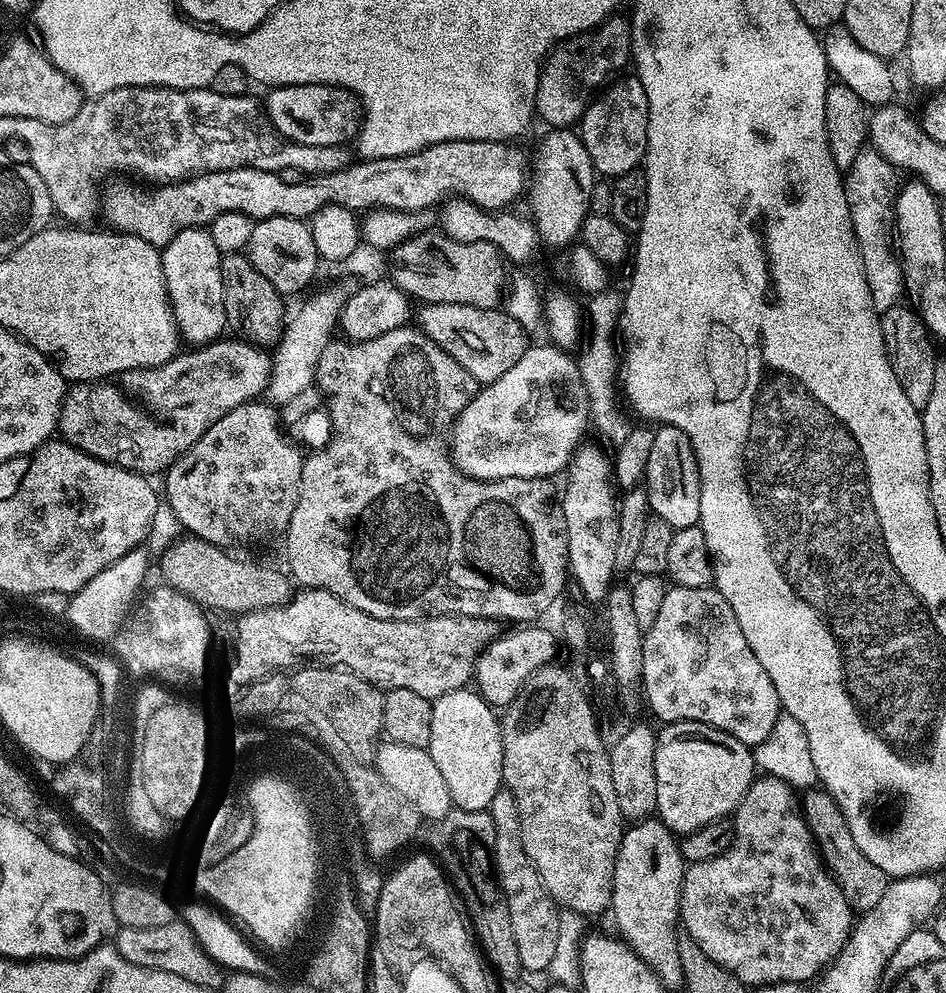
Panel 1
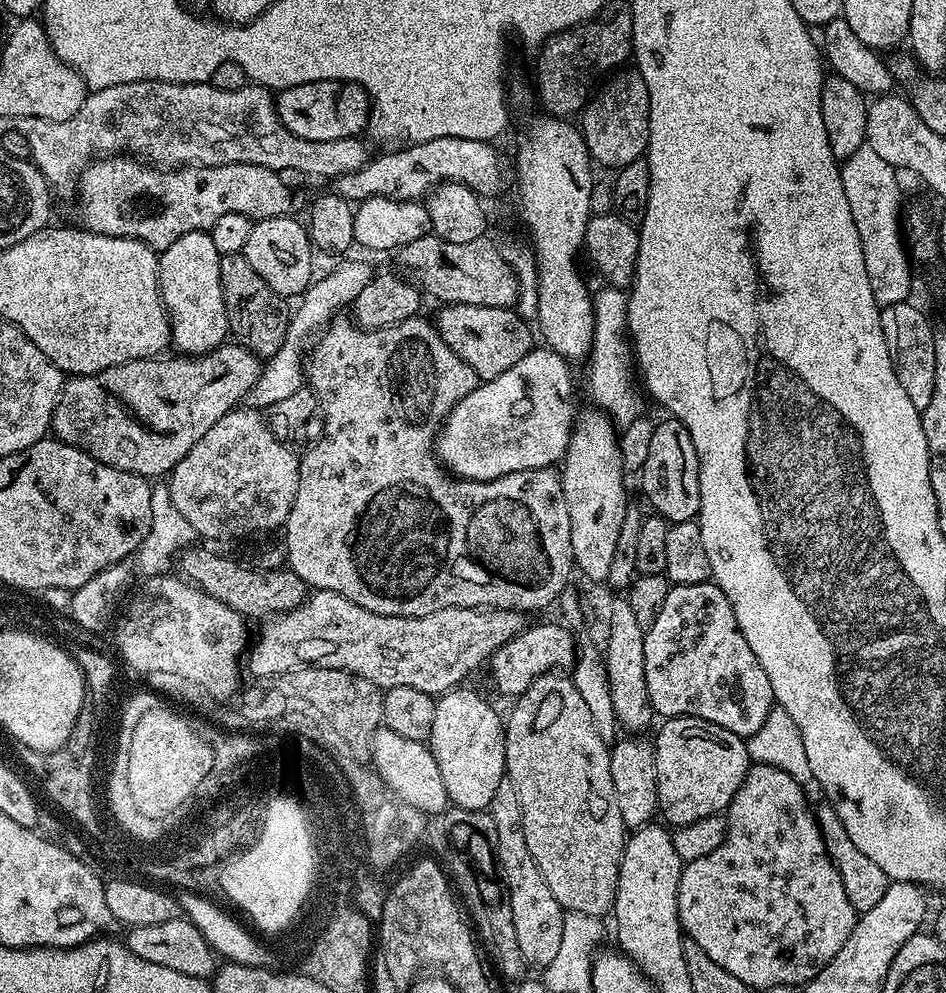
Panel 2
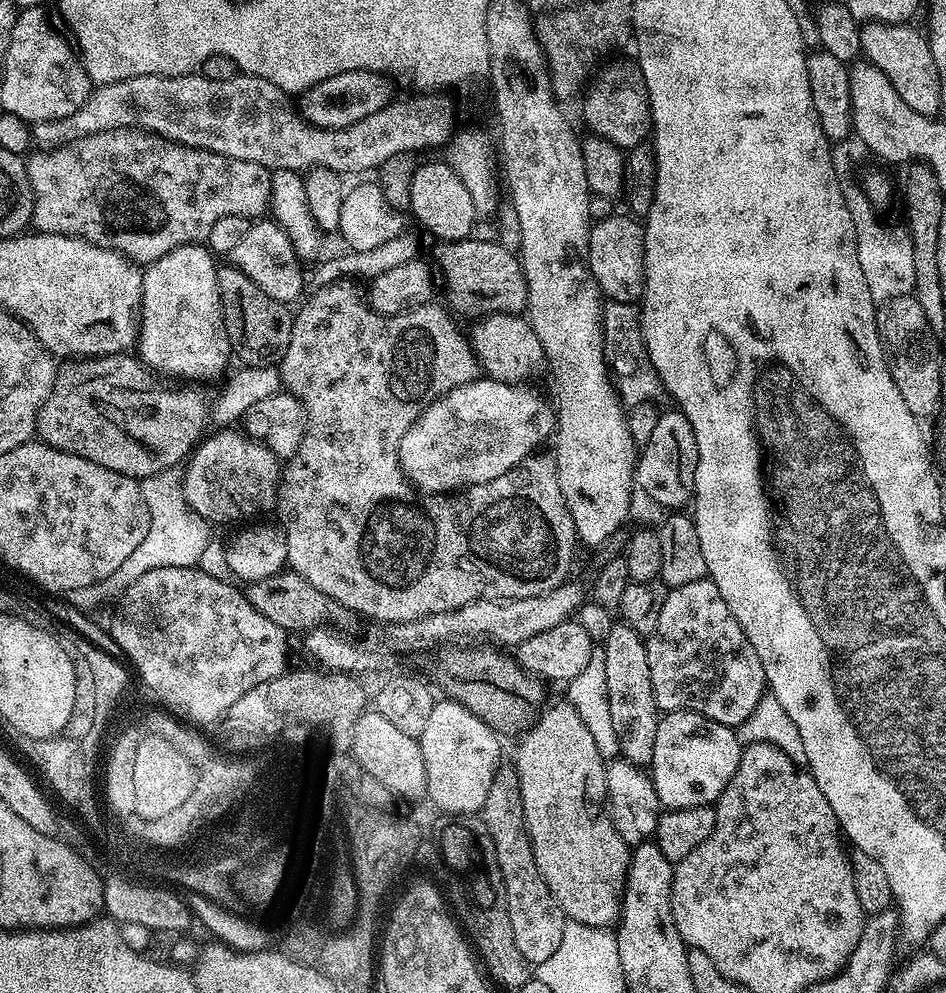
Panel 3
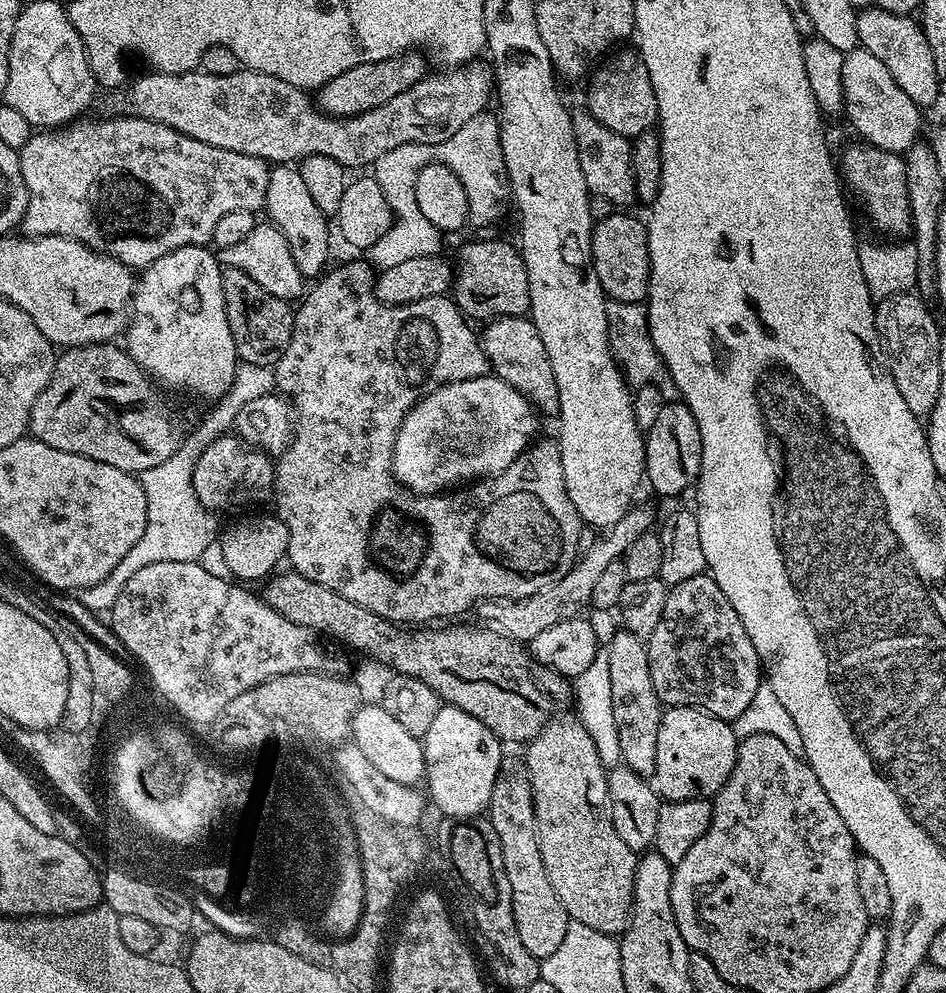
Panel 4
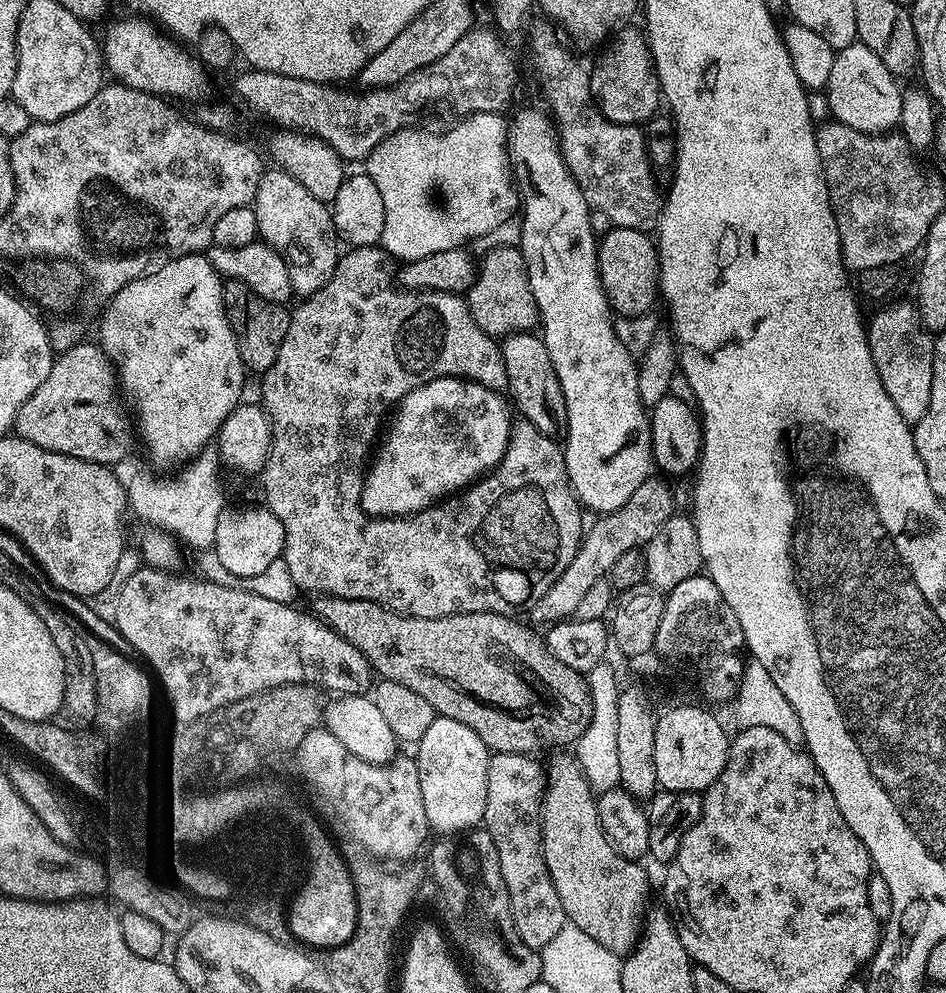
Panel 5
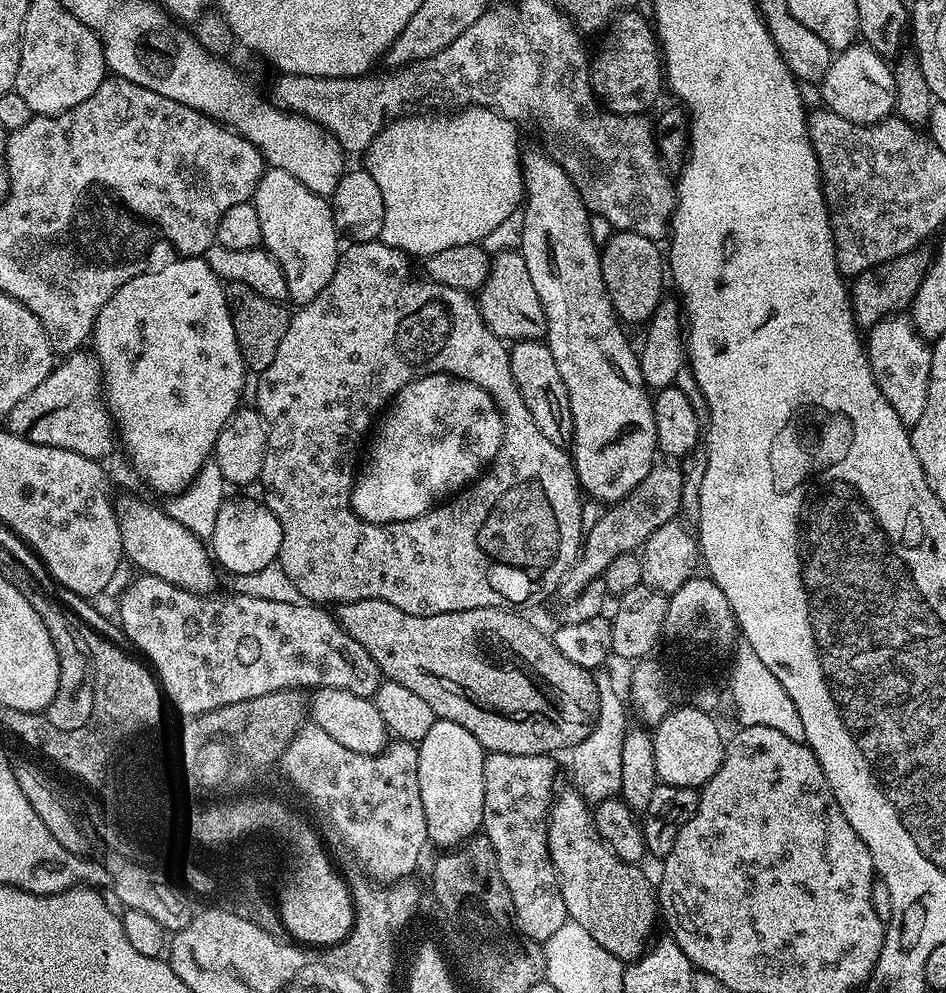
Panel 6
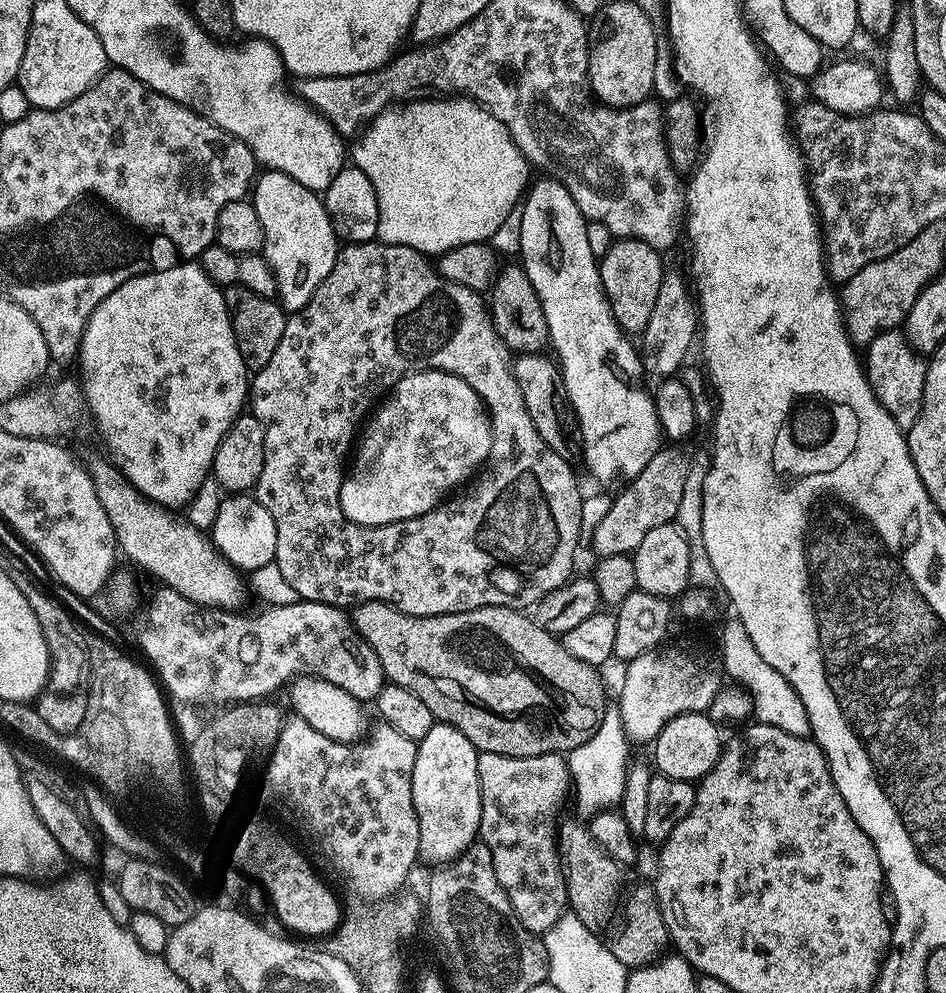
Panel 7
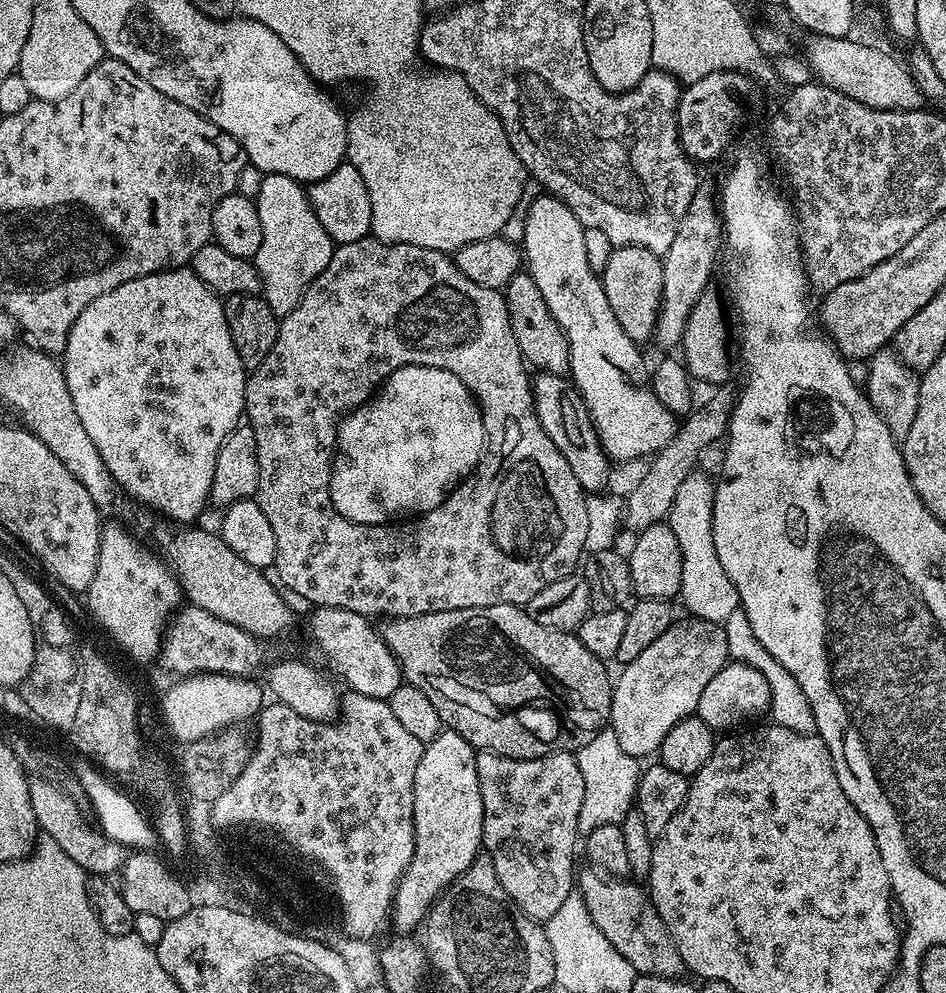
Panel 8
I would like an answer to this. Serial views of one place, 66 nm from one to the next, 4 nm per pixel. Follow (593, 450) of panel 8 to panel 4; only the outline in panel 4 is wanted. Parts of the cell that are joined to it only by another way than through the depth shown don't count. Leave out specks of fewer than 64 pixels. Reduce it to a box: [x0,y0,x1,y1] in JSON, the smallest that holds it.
[482,316,560,417]

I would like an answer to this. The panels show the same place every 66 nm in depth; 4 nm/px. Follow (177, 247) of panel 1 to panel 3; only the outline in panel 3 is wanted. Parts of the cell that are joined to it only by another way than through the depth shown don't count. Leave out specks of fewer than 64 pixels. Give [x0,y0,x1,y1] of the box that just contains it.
[138,244,233,378]

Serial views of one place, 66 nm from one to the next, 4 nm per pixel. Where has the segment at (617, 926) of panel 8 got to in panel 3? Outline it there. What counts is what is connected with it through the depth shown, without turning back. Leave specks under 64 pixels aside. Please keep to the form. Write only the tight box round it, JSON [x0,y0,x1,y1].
[514,698,630,928]

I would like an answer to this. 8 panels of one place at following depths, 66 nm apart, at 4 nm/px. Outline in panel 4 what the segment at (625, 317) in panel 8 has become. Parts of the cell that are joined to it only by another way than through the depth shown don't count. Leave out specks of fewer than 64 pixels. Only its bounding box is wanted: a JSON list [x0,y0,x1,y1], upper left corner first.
[592,210,650,304]

